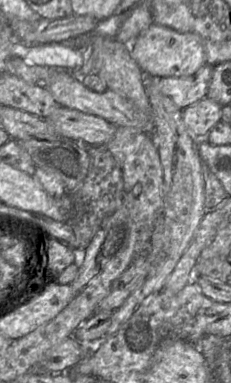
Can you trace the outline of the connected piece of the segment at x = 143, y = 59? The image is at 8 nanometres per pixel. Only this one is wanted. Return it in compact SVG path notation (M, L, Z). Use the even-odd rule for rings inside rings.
M153 22L131 44L130 53L141 70L152 77L184 77L206 65L203 42L195 33L182 33Z

